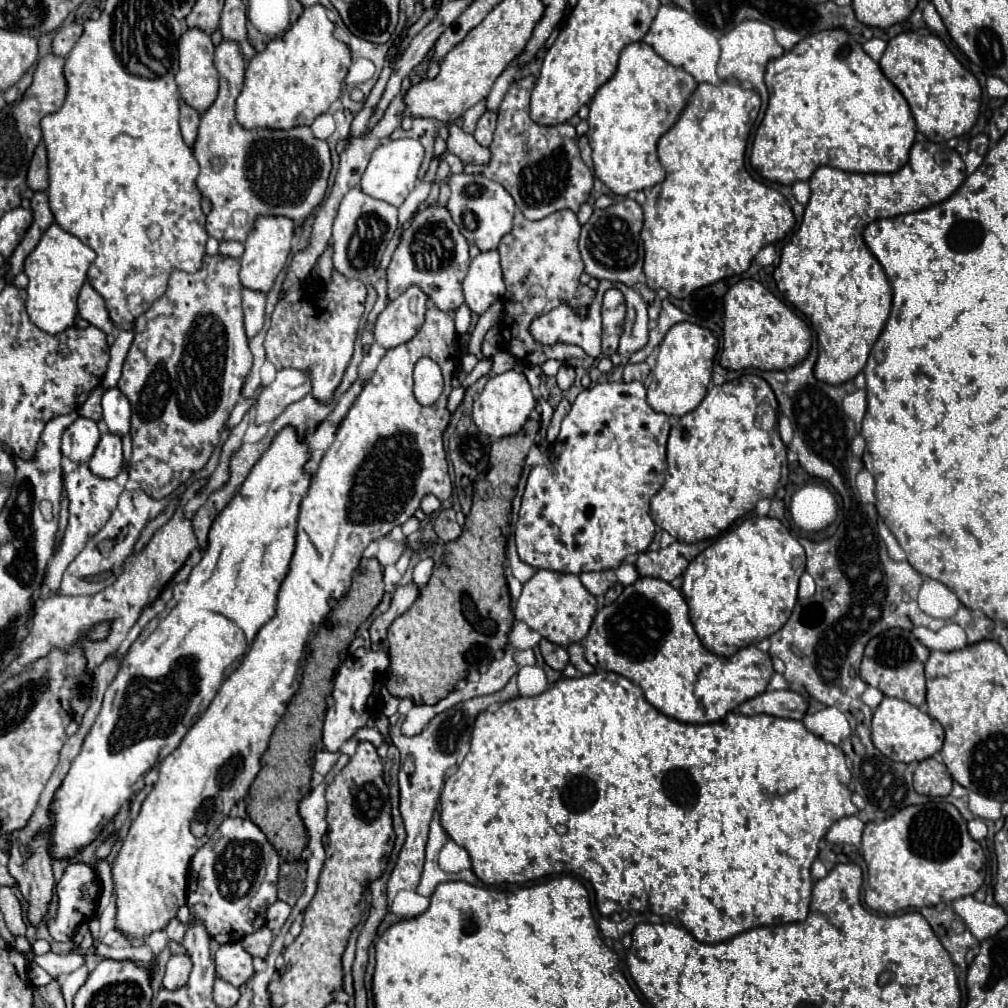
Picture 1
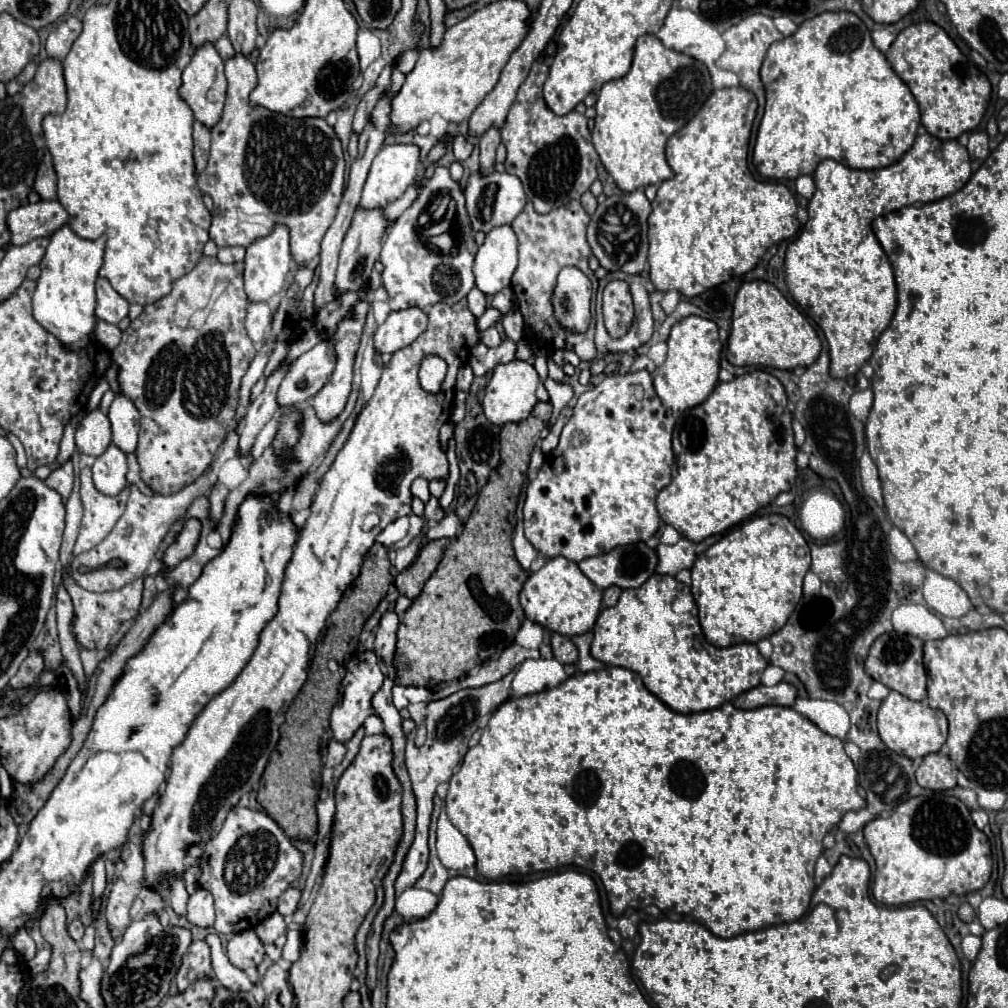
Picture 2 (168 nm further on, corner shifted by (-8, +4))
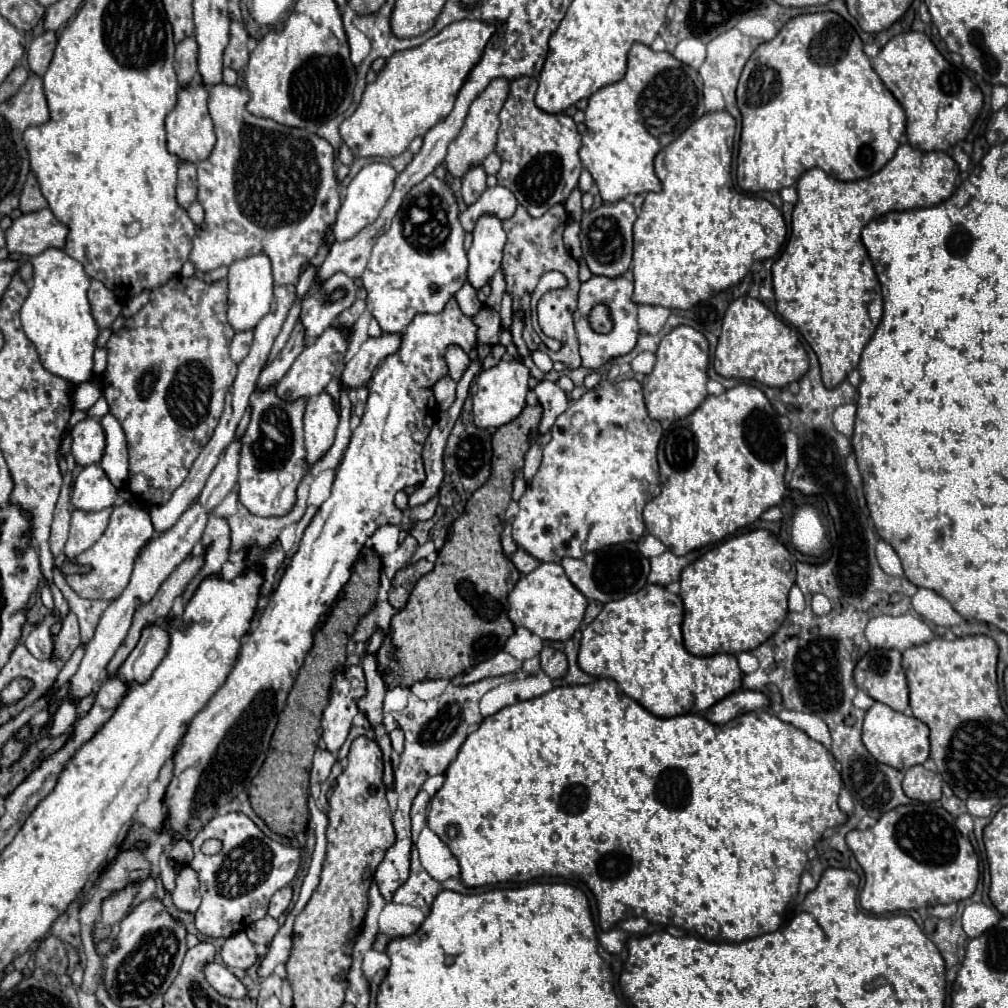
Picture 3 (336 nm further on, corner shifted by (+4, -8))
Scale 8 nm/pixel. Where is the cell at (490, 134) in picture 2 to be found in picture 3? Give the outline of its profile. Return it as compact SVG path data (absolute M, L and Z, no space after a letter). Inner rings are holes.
M474 167L462 177L462 199L466 205L476 203L476 199L486 191L486 173L482 167Z

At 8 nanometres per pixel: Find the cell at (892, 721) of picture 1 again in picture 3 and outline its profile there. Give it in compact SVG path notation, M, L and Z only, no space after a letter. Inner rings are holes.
M874 703L866 711L864 727L862 727L862 741L864 741L866 749L870 751L870 755L876 761L890 765L898 771L906 771L912 765L920 765L928 759L928 751L930 751L928 735L930 735L930 729L922 721L918 721L912 715L898 713L884 703Z

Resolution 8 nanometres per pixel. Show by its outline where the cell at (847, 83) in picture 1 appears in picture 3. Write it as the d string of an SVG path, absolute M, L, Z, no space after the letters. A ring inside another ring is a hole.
M822 11L822 13L808 13L808 15L798 15L790 19L774 39L762 43L756 47L756 51L750 55L748 63L744 65L744 71L740 75L740 83L736 89L736 103L742 113L742 135L740 135L740 149L738 149L738 186L747 194L755 194L762 191L780 191L784 187L790 187L798 181L798 177L812 167L824 169L828 175L840 179L840 181L854 181L854 179L864 179L874 173L878 173L896 153L900 145L900 137L906 131L906 115L902 111L902 105L886 91L884 83L878 79L876 71L870 65L870 59L862 51L862 41L854 27L844 21L838 13L834 11Z

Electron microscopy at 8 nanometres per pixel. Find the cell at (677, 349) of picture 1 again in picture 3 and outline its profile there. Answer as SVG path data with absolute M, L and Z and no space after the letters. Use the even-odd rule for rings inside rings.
M678 325L672 329L662 341L656 351L656 365L654 371L644 377L642 389L644 389L644 401L646 409L652 419L658 421L678 421L688 417L692 411L698 409L698 405L706 399L706 381L708 381L708 341L706 337L688 327Z

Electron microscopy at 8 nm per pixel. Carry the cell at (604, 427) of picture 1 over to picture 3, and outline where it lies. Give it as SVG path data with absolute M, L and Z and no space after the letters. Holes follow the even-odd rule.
M626 379L586 391L556 419L550 435L552 439L544 447L542 465L526 487L520 499L520 513L512 523L516 545L540 561L560 563L562 557L580 559L600 547L638 541L644 535L642 509L660 493L656 449L662 437L660 423L648 417L640 383Z

